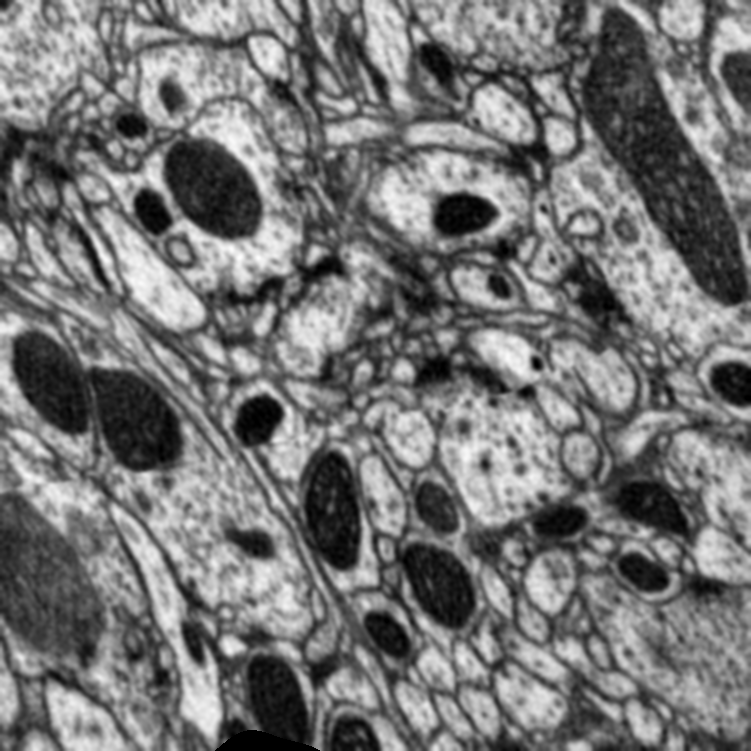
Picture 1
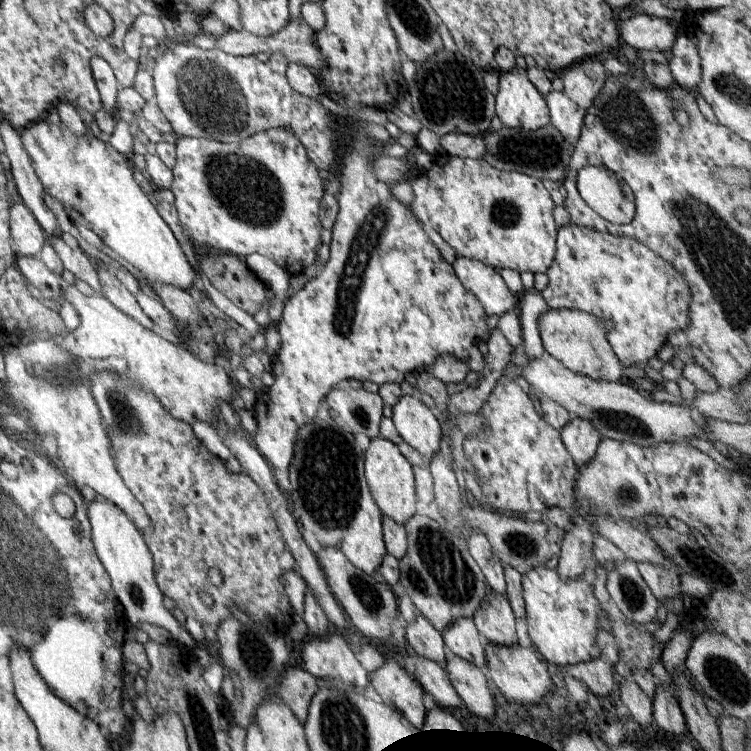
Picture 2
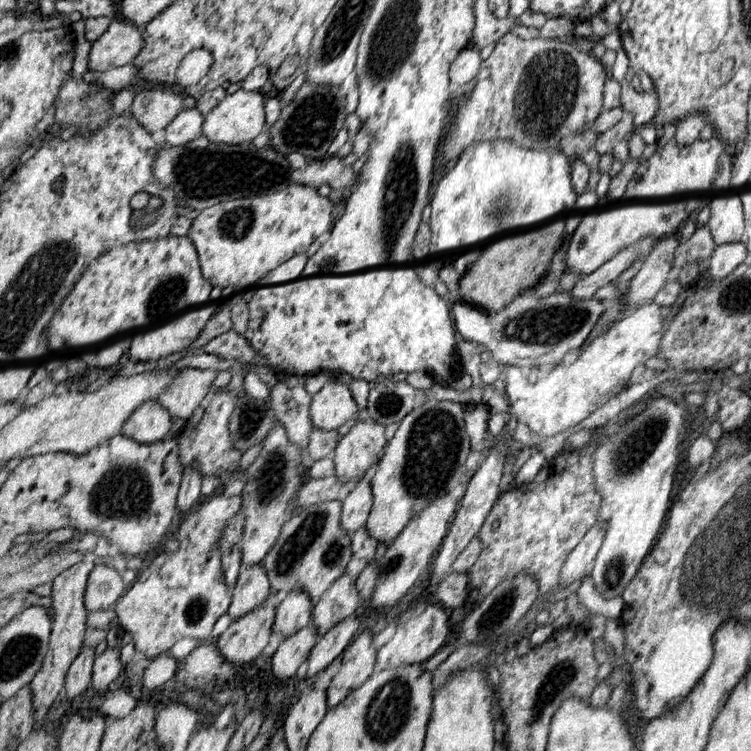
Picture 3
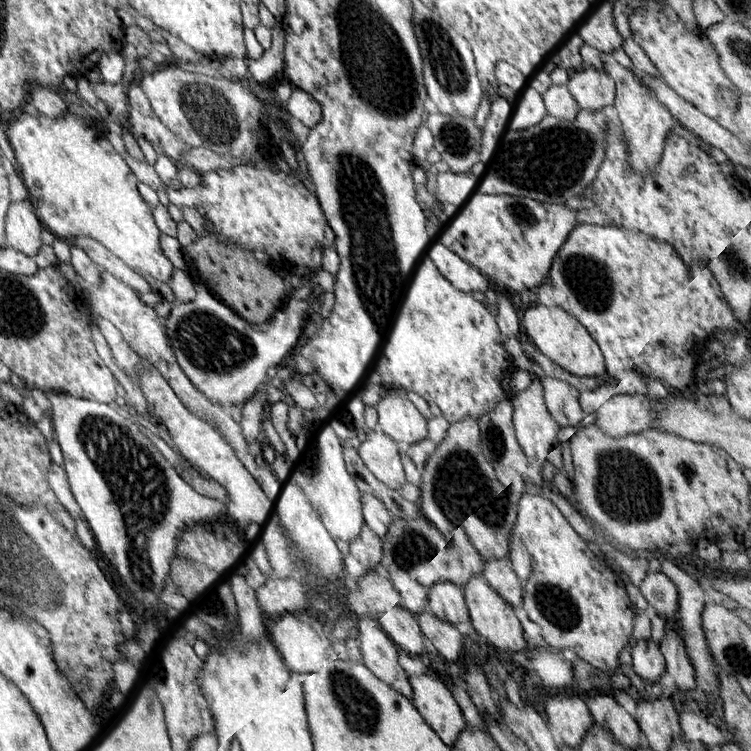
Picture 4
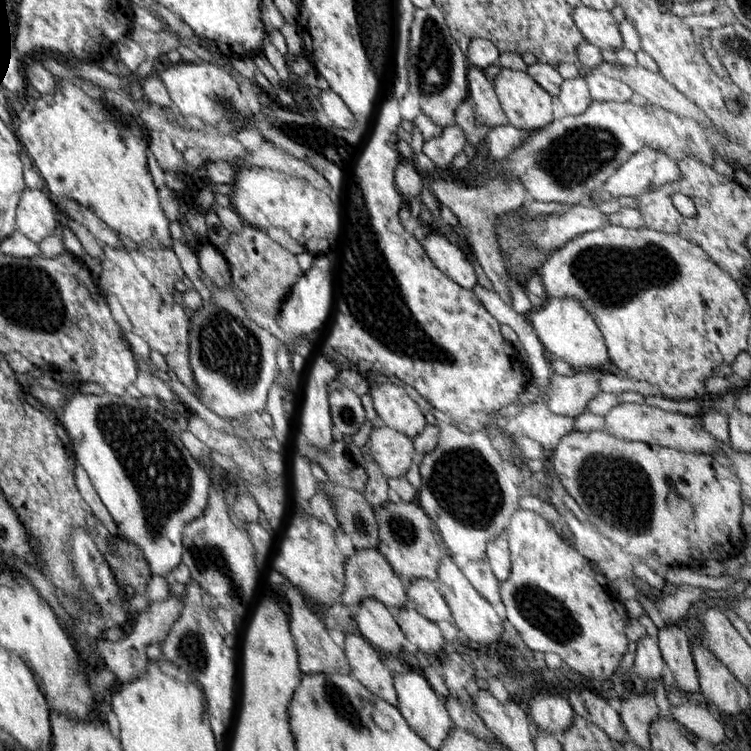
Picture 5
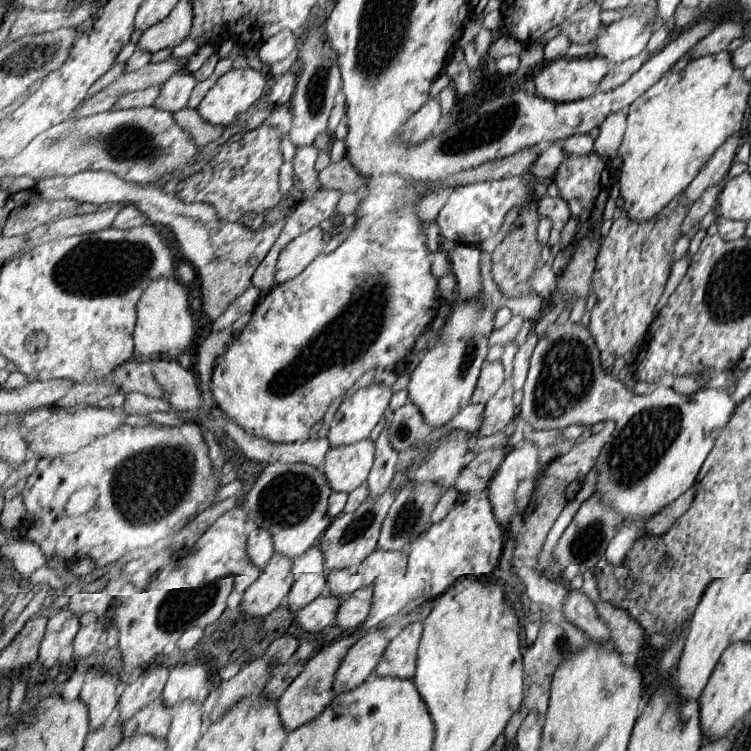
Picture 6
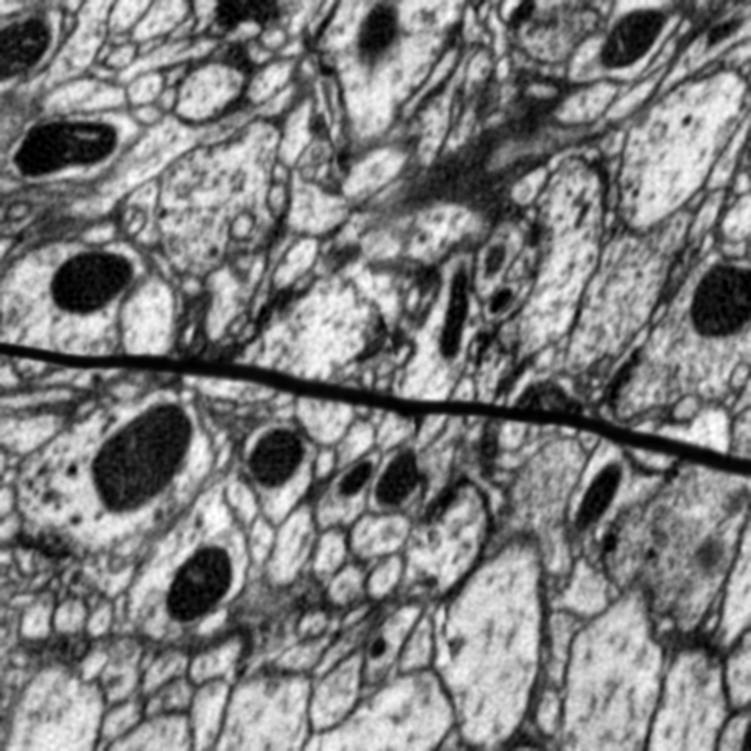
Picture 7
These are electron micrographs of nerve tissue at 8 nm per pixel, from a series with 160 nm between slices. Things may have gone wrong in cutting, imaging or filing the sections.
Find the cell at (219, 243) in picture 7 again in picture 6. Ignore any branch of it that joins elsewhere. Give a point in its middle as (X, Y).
(241, 177)

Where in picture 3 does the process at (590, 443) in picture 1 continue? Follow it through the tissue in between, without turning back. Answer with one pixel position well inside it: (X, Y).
(147, 425)

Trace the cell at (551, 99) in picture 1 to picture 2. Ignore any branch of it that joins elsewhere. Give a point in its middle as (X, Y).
(582, 83)

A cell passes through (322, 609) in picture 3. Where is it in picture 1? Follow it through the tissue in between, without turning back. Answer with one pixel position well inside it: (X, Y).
(439, 673)

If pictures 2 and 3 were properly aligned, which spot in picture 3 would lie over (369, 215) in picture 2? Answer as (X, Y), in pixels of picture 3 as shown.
(383, 230)

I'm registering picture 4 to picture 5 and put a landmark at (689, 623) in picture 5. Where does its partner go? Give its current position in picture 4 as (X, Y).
(698, 613)

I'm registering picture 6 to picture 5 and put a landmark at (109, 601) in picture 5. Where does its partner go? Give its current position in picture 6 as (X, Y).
(641, 608)

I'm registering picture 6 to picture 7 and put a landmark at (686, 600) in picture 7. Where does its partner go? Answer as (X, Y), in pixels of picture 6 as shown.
(664, 614)

